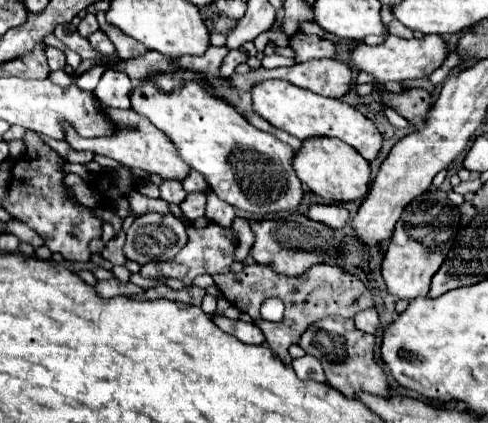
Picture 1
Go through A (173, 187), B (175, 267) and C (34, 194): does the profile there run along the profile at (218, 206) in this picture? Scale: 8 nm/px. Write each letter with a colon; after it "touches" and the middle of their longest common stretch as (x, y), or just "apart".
A: apart
B: touches (219, 225)
C: apart

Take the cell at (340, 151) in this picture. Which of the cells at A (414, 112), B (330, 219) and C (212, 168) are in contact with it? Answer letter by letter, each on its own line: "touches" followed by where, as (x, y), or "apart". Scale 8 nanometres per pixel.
A: apart
B: touches (333, 203)
C: touches (295, 172)

